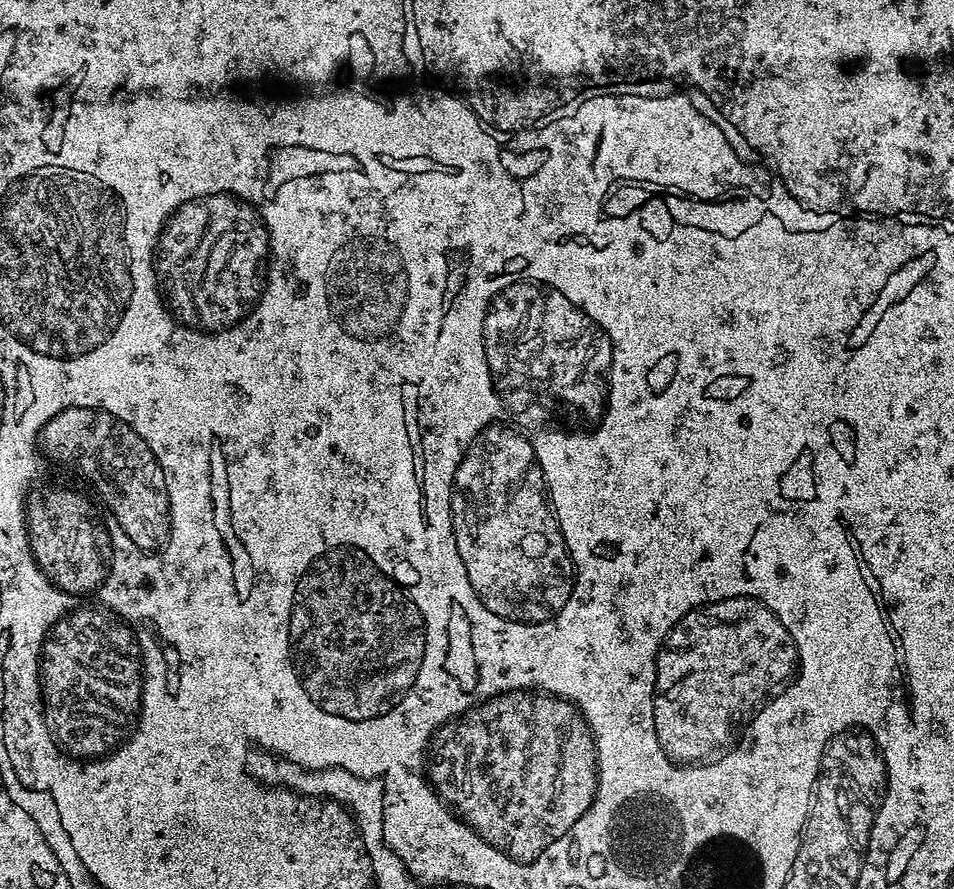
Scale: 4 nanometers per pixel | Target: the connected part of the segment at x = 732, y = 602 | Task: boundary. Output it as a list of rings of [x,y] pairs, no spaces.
[[[753,596],[714,600],[710,604],[690,610],[669,630],[664,641],[668,643],[668,652],[680,652],[680,759],[676,762],[678,764],[697,765],[727,749],[733,743],[741,725],[753,715],[773,689],[787,683],[798,668],[795,644],[786,628],[782,626],[779,616],[775,616],[763,602],[755,600]]]

